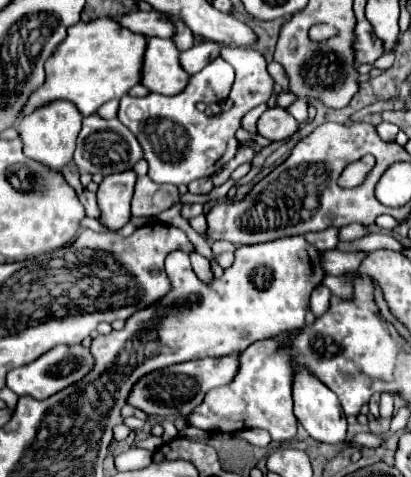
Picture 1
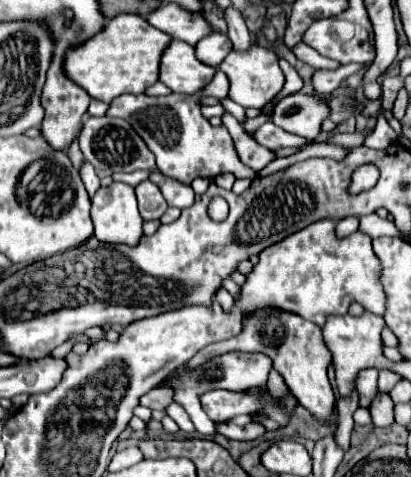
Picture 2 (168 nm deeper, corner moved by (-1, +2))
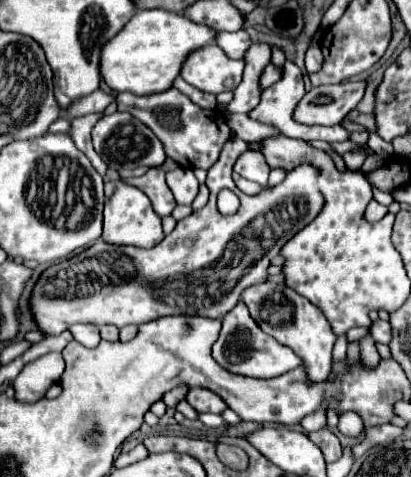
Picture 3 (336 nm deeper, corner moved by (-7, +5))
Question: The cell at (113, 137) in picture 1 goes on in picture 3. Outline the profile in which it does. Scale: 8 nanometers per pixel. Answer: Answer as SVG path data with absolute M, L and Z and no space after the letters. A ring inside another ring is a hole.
M115 112L109 116L103 116L95 128L93 128L93 148L95 152L103 158L103 162L109 168L137 168L137 166L161 166L165 162L165 154L163 154L163 144L159 142L159 138L155 138L155 134L143 126L137 118L133 118L127 112Z

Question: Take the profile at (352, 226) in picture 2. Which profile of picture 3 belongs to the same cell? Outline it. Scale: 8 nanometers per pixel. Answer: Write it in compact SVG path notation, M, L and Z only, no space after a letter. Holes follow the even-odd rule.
M373 200L373 202L367 206L367 210L365 210L365 220L367 220L367 222L377 222L377 220L381 220L385 214L387 214L387 208L381 206L381 204L377 204L377 202Z

